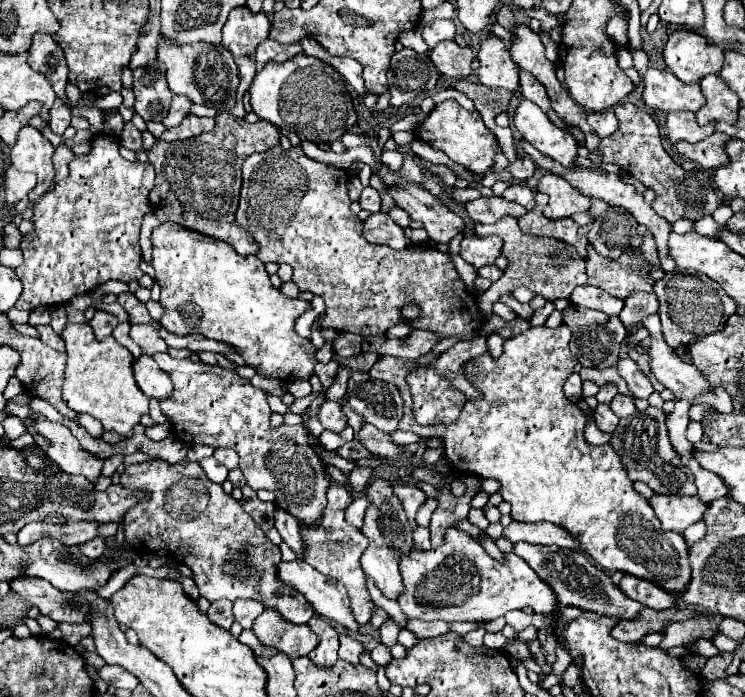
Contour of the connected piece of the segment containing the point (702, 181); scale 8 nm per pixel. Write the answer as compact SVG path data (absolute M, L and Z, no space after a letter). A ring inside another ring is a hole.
M620 102L618 106L614 106L614 112L620 120L618 130L614 134L602 138L598 148L588 154L588 158L594 164L602 164L602 162L618 164L624 172L628 172L636 180L640 180L646 188L654 190L656 198L652 202L652 208L656 212L660 212L660 216L664 216L668 222L676 222L680 218L688 218L694 222L706 214L712 214L722 204L722 200L716 196L716 190L712 184L712 172L698 170L698 174L694 174L694 178L692 178L692 174L682 170L666 154L666 150L662 148L662 142L660 142L658 126L648 112L636 108L630 102Z

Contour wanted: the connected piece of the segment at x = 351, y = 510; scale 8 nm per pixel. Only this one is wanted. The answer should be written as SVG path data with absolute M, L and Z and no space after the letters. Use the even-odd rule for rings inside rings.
M360 494L360 496L356 496L356 498L352 500L352 504L345 510L345 519L348 520L350 526L362 528L364 512L366 512L368 504L370 504L370 498L366 498L364 494Z

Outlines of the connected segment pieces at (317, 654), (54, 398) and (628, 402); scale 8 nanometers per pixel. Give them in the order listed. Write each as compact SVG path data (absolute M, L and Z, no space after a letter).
M314 616L308 626L320 638L320 644L308 654L308 658L316 666L334 666L338 660L338 632L328 620L320 616Z
M44 343L41 347L41 353L35 351L30 356L22 356L22 366L16 370L16 378L24 384L24 388L32 388L34 396L50 402L62 416L76 420L76 412L72 412L62 400L66 354L60 354Z
M616 394L614 400L610 402L610 408L618 418L626 418L626 416L632 416L636 412L636 406L634 406L632 398L624 396L624 394Z

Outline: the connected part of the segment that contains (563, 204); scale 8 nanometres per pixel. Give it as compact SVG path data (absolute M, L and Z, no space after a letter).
M546 172L538 180L538 192L548 194L550 202L544 210L544 216L548 220L560 220L560 218L570 218L576 212L586 212L590 208L590 198L580 196L562 176Z

